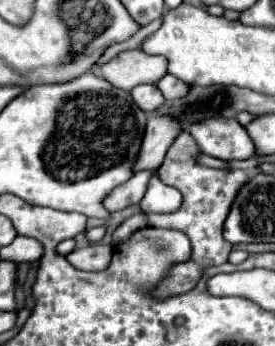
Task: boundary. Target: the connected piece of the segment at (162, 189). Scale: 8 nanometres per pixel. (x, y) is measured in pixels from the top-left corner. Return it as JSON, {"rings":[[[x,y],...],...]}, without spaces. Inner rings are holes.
{"rings":[[[153,175],[147,193],[139,205],[145,213],[167,213],[167,187],[157,179],[157,175]]]}

